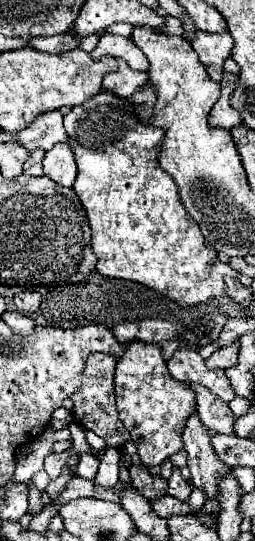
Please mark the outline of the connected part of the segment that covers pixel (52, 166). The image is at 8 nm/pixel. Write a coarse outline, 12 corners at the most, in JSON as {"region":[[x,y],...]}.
{"region":[[67,144],[45,152],[43,174],[59,186],[71,186],[77,176]]}

